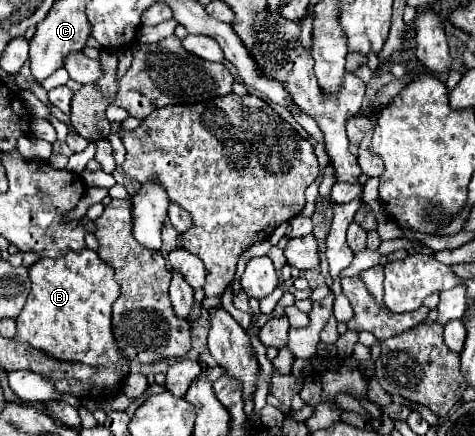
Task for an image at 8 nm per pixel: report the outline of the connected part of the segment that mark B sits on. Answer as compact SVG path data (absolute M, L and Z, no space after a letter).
M94 250L68 252L58 260L42 258L30 266L30 280L32 292L16 318L16 342L32 344L48 358L64 362L116 368L130 364L130 360L122 360L112 334L112 304L120 296L120 286L114 280L114 270Z

